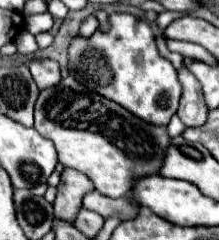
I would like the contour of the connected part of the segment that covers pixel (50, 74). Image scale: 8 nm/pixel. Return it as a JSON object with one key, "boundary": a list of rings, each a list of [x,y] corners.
{"boundary":[[[38,59],[32,61],[32,77],[38,85],[38,89],[46,89],[56,85],[62,77],[60,77],[60,65],[52,59]]]}

